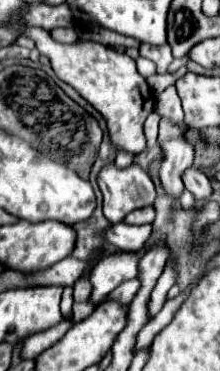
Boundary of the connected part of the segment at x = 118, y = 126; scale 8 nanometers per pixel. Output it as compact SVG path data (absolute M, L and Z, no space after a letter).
M27 29L25 33L37 45L37 51L45 55L55 71L55 75L71 85L87 103L91 103L105 119L109 139L117 151L129 151L133 155L145 149L143 123L147 115L155 109L151 99L151 89L147 81L137 73L135 61L127 53L119 53L95 41L79 41L63 45L51 39L45 29Z

